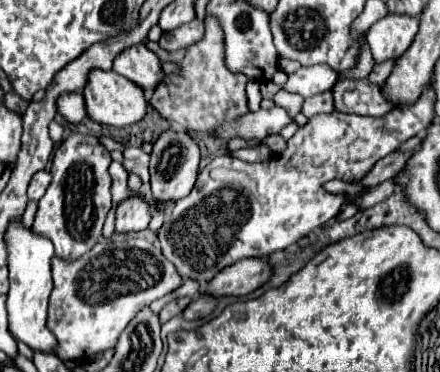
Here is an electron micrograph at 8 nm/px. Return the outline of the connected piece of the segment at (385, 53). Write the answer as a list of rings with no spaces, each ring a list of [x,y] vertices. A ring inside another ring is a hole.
[[[384,16],[370,26],[366,40],[370,44],[374,62],[396,60],[408,50],[414,36],[418,34],[420,20],[414,16]]]

